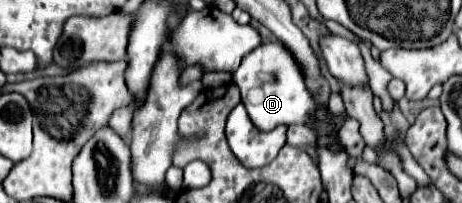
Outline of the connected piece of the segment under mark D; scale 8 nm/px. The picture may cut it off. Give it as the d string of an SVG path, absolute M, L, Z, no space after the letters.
M281 43L259 45L253 53L241 61L239 69L233 73L231 81L241 91L241 103L245 105L253 125L261 131L275 129L277 125L305 123L309 117L317 115L317 105L305 87L305 79L293 59L293 55Z

